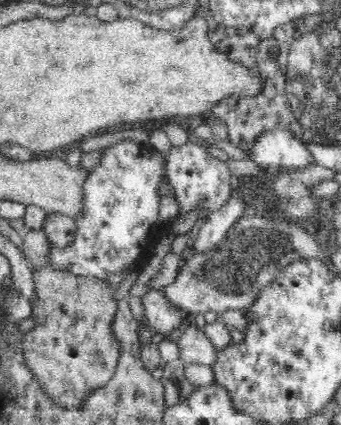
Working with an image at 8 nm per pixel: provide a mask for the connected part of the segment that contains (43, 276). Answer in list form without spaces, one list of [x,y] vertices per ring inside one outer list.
[[[36,227],[26,228],[22,233],[22,253],[29,264],[33,266],[33,282],[39,294],[39,302],[32,307],[32,319],[36,326],[25,336],[25,358],[30,369],[37,374],[42,387],[60,401],[64,407],[80,409],[83,396],[90,390],[112,378],[116,364],[118,364],[118,348],[114,348],[110,339],[110,320],[116,314],[120,303],[114,299],[114,290],[107,281],[96,278],[77,278],[59,270],[51,270],[47,266],[45,254],[53,245],[46,238],[46,233]]]

